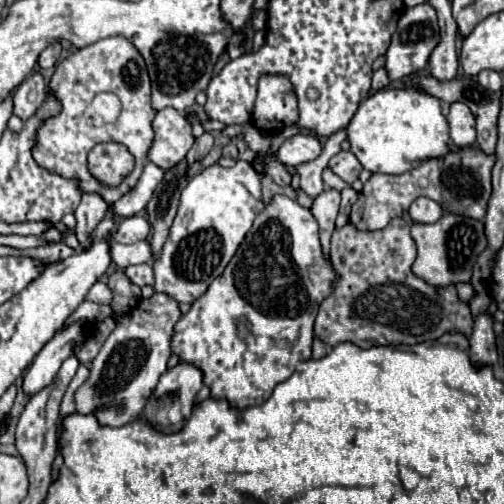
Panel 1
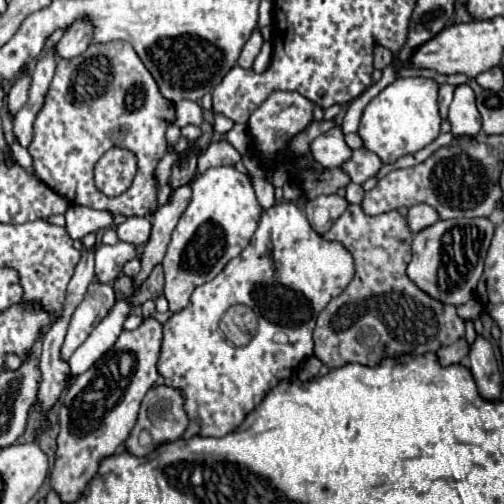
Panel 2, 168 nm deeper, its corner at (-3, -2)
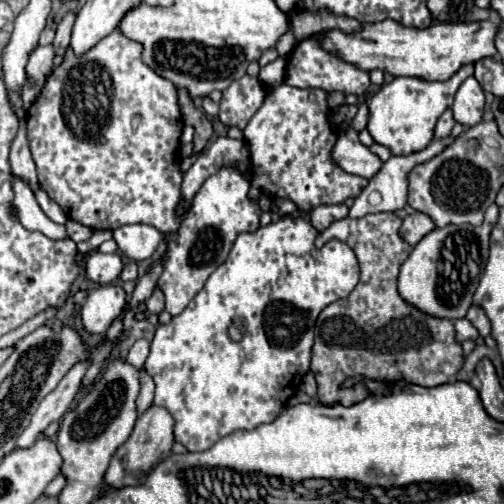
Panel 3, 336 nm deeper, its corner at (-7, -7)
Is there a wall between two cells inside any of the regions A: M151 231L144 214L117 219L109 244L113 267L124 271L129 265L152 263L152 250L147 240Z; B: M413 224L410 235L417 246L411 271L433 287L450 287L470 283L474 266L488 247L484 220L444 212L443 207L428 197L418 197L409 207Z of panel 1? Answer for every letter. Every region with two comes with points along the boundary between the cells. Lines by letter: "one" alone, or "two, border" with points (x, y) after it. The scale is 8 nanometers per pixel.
A: two, border (146, 240), (143, 239), (129, 243), (122, 243), (116, 240), (111, 241)
B: two, border (444, 213), (434, 222), (415, 222), (413, 224)

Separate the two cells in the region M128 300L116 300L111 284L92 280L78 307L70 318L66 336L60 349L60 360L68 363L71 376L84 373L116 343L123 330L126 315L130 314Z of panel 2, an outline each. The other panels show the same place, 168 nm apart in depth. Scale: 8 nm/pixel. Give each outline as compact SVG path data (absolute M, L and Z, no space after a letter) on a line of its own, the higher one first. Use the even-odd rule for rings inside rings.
M92 280L78 307L70 318L66 336L60 349L60 360L68 362L74 351L86 341L94 327L108 315L116 303L111 284Z
M116 300L108 315L94 327L88 338L68 360L71 376L84 373L116 343L123 330L126 315L130 314L128 300Z

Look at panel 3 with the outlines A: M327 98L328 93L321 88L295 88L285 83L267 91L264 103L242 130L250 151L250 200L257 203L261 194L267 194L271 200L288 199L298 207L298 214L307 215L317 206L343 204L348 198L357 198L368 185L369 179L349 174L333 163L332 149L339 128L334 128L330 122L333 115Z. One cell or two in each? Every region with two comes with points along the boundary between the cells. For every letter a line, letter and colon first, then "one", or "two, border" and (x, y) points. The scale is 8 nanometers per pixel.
A: one

